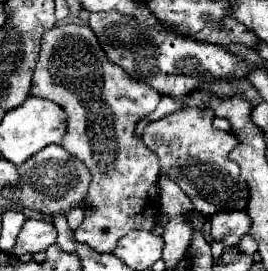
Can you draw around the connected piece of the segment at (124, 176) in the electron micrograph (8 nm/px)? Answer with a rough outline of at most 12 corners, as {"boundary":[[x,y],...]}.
{"boundary":[[87,24],[43,34],[31,96],[91,170],[75,240],[113,252],[161,214],[135,126],[159,92]]}

